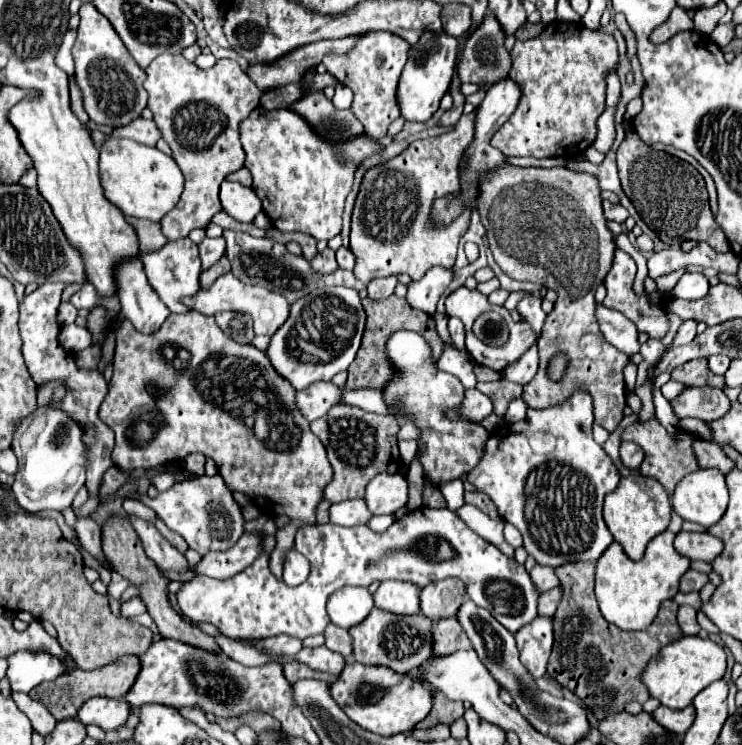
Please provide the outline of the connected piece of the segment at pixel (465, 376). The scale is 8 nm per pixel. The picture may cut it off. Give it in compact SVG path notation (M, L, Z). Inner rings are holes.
M446 345L446 351L442 353L442 357L436 363L436 367L440 371L456 375L466 389L476 387L476 375L472 371L474 369L474 361L472 361L472 357L466 351L456 351L454 347Z

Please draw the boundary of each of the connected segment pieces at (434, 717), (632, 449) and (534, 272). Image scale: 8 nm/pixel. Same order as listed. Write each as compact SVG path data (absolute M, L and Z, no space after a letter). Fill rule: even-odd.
M432 689L432 693L434 693L434 707L432 707L430 715L416 725L416 729L428 729L428 727L438 725L438 723L450 725L450 723L454 723L456 719L460 719L462 713L464 713L462 703L450 701L448 697L444 697L444 695L442 695L440 691L436 691L436 689Z
M622 443L620 445L620 461L628 469L638 469L644 459L644 451L636 447L634 443Z
M500 165L478 187L478 213L482 219L482 225L486 227L486 237L490 243L490 251L496 259L496 263L502 267L502 271L512 279L526 279L542 283L548 289L554 289L556 293L562 287L560 297L560 311L552 311L546 317L542 335L538 339L538 355L540 355L540 367L534 379L524 385L522 399L536 409L552 407L564 403L576 389L584 389L588 395L592 395L594 401L594 421L602 425L608 431L614 431L616 425L622 421L622 411L626 407L626 385L622 377L622 369L630 361L628 355L620 353L616 347L606 343L604 335L598 329L596 321L596 301L594 293L598 285L604 281L608 269L614 261L614 233L608 229L604 213L602 213L602 199L596 177L588 173L574 173L566 171L566 167L552 167L548 171L544 169L520 169L512 165ZM554 353L568 353L570 367L560 383L554 383L546 377L548 361Z

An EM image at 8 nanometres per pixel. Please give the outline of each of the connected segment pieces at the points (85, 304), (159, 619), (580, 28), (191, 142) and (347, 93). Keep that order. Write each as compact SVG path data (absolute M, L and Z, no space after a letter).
M84 285L74 297L72 297L72 305L76 309L92 309L92 305L98 305L100 297L96 297L96 289L92 289L92 285Z
M110 517L104 523L104 527L102 527L102 549L104 549L106 559L112 563L114 571L120 573L122 577L130 579L132 585L140 587L140 599L144 601L150 617L158 625L158 631L160 631L162 637L184 641L186 645L196 645L196 649L214 649L216 653L220 653L220 647L216 645L216 641L210 635L202 633L194 625L184 623L184 619L170 607L170 603L166 599L166 587L168 587L170 581L160 575L160 569L156 569L156 563L144 553L144 547L140 545L140 539L138 539L136 531L132 529L132 525L128 523L128 519L124 519L124 517Z
M552 21L544 31L528 41L516 41L512 55L510 77L522 87L522 99L516 113L506 121L496 135L490 139L492 147L500 149L504 155L514 157L578 157L588 149L596 137L596 119L604 111L606 99L606 77L620 65L616 39L606 31L592 31L580 23Z
M160 55L146 67L146 75L148 107L186 179L180 201L160 221L162 233L176 241L188 237L196 227L204 229L222 209L218 199L220 183L245 162L238 125L258 107L260 89L232 59L220 59L212 69L200 69L182 55Z
M338 83L336 85L336 95L334 95L334 105L338 107L338 109L348 109L350 105L352 105L352 91L346 87L346 85L342 85L342 83Z

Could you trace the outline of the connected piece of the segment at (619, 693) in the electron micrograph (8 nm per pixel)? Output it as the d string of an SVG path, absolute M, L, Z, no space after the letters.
M594 562L566 563L556 569L556 575L560 579L560 587L564 589L564 597L554 615L554 647L548 661L548 675L562 687L576 693L598 721L624 711L628 701L644 703L650 697L648 689L644 689L644 683L640 681L644 665L648 665L648 661L656 657L664 645L682 637L676 623L678 605L672 599L664 601L648 629L622 631L610 625L598 609Z

